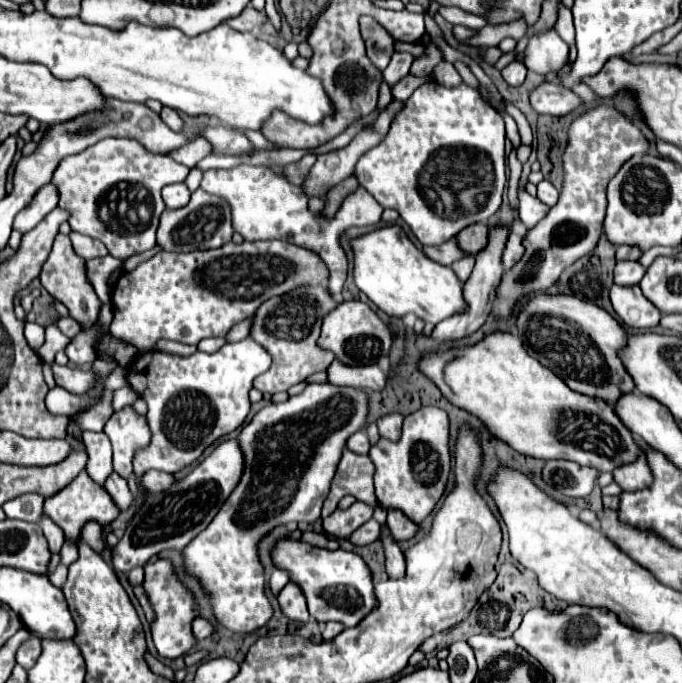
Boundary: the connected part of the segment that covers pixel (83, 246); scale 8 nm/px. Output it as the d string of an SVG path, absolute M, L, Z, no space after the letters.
M71 231L69 237L71 237L71 245L73 245L75 253L77 253L81 259L85 259L85 261L107 255L105 245L103 245L101 241L97 241L97 239L93 239L93 237L81 235L81 233L77 233L77 231Z

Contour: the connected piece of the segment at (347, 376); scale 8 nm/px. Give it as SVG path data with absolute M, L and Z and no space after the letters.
M335 359L327 369L327 381L339 387L357 387L357 389L375 389L381 391L385 387L385 373L379 365L345 365Z

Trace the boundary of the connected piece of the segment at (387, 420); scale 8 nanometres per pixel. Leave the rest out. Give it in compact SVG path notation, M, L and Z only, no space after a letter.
M399 413L381 417L379 423L377 423L379 435L385 437L385 439L389 439L389 441L397 441L399 435L401 435L401 423L403 423L403 417Z

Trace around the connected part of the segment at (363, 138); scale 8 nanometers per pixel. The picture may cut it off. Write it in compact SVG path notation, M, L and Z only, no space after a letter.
M391 101L391 103L381 111L381 115L375 119L375 123L373 123L369 129L363 129L361 133L357 133L357 137L355 137L347 147L337 149L337 151L329 151L329 153L325 153L325 155L319 155L319 157L317 157L317 163L313 165L313 169L311 169L311 173L309 173L309 179L305 179L305 183L303 183L303 189L305 189L307 197L325 197L331 187L335 187L335 185L341 183L345 177L349 177L349 175L355 171L357 159L359 159L363 153L367 153L371 147L377 147L377 145L385 139L385 135L387 135L387 131L389 131L389 125L393 123L393 119L397 117L397 113L399 113L403 107L405 107L405 101Z

